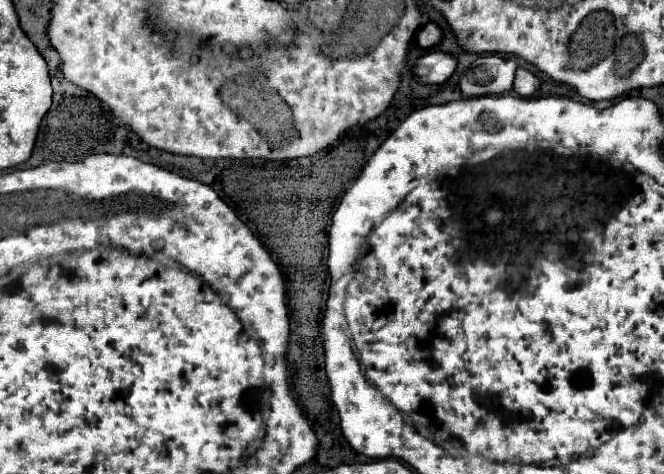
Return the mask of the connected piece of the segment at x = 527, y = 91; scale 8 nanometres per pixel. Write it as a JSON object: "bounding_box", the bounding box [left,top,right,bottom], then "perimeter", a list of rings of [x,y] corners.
{"bounding_box":[513,67,539,97],"perimeter":[[[519,67],[515,73],[515,83],[513,83],[515,93],[521,97],[529,97],[537,91],[537,87],[539,87],[539,79],[529,69]]]}

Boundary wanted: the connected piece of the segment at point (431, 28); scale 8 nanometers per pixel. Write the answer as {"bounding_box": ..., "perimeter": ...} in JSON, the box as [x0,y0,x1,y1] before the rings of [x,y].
{"bounding_box":[417,23,443,49],"perimeter":[[[427,23],[419,33],[417,33],[417,45],[423,49],[431,49],[435,45],[439,45],[439,41],[443,39],[443,31],[437,23]]]}

